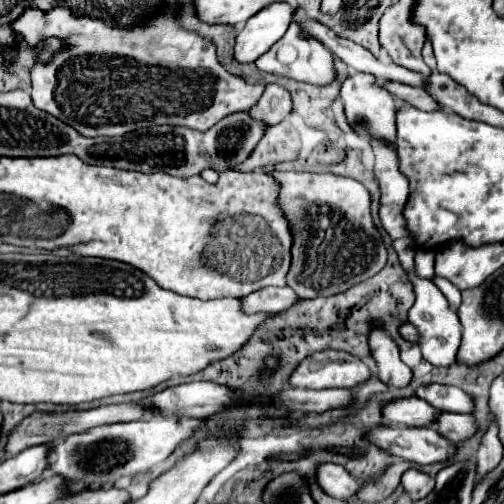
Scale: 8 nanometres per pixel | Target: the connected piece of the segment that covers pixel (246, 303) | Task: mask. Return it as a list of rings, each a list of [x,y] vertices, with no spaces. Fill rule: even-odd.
[[[265,287],[241,297],[245,313],[279,313],[289,309],[299,297],[289,287]]]

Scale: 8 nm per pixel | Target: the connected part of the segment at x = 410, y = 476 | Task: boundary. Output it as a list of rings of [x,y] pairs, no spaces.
[[[409,469],[403,473],[401,477],[401,485],[405,489],[405,493],[409,493],[413,499],[423,499],[429,495],[429,491],[433,489],[433,477],[429,477],[423,471],[417,469]]]

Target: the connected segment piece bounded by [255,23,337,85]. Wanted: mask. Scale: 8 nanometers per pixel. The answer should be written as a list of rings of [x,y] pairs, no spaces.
[[[291,23],[287,33],[265,53],[257,59],[255,63],[261,71],[273,73],[273,75],[283,75],[301,83],[313,83],[313,85],[329,85],[329,81],[335,81],[337,71],[335,71],[335,59],[333,53],[321,45],[319,41],[307,37],[297,23]]]

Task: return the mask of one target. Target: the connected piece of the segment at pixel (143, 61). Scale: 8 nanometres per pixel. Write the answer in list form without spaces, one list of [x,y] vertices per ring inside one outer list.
[[[29,5],[29,9],[25,9],[9,27],[15,33],[21,33],[31,47],[35,41],[45,37],[63,37],[67,41],[67,49],[59,53],[47,67],[39,61],[33,67],[31,97],[37,109],[51,113],[67,125],[73,125],[73,129],[77,129],[77,133],[83,137],[121,137],[149,125],[185,125],[189,129],[205,131],[229,113],[241,111],[249,111],[255,121],[261,121],[269,127],[281,123],[291,111],[291,95],[287,89],[279,85],[249,85],[245,79],[227,73],[217,61],[215,45],[209,39],[183,31],[173,19],[149,21],[149,27],[137,25],[137,29],[113,29],[113,25],[105,25],[105,21],[73,13],[71,9],[65,9],[65,5],[53,7],[49,11],[33,9],[33,5]]]

